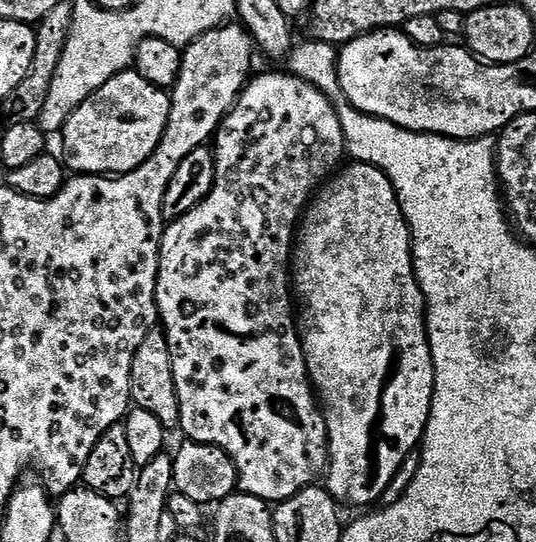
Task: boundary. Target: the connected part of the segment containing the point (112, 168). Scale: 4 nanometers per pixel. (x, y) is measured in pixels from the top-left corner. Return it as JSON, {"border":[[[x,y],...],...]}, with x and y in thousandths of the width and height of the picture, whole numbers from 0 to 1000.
{"border":[[[256,129],[226,131],[127,216],[112,244],[116,271],[123,277],[119,299],[132,317],[146,323],[235,323],[284,290],[315,227],[315,173],[269,149]]]}

